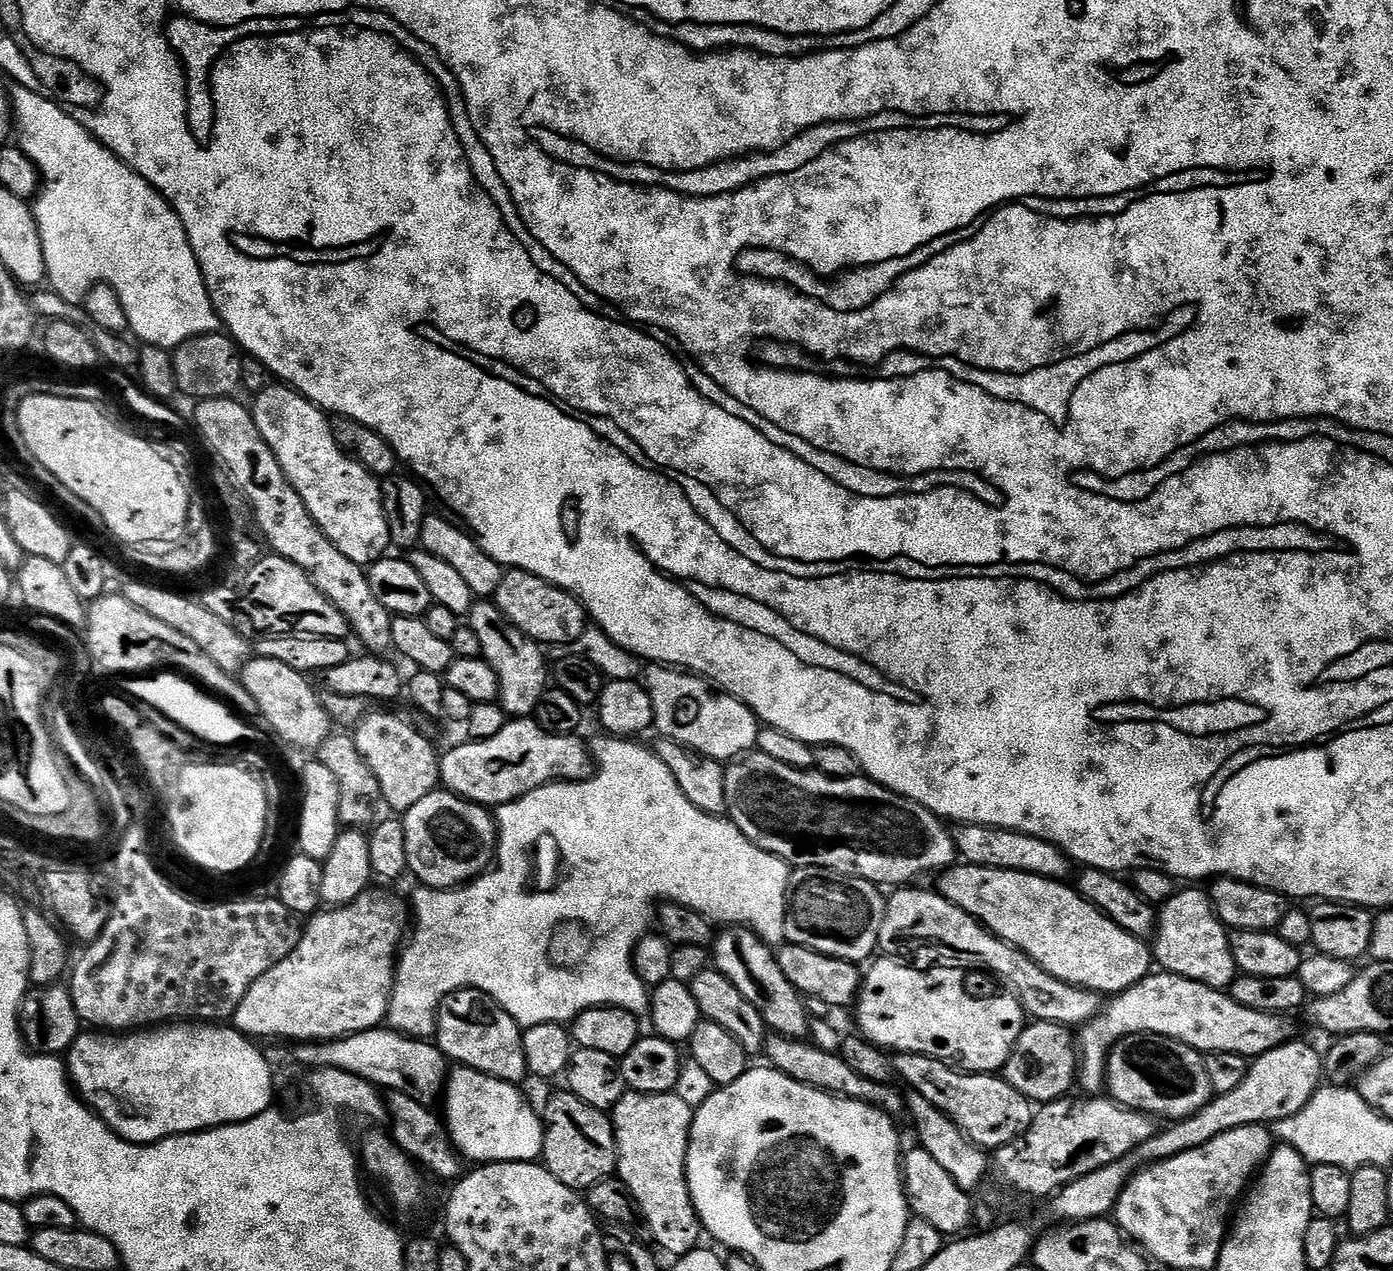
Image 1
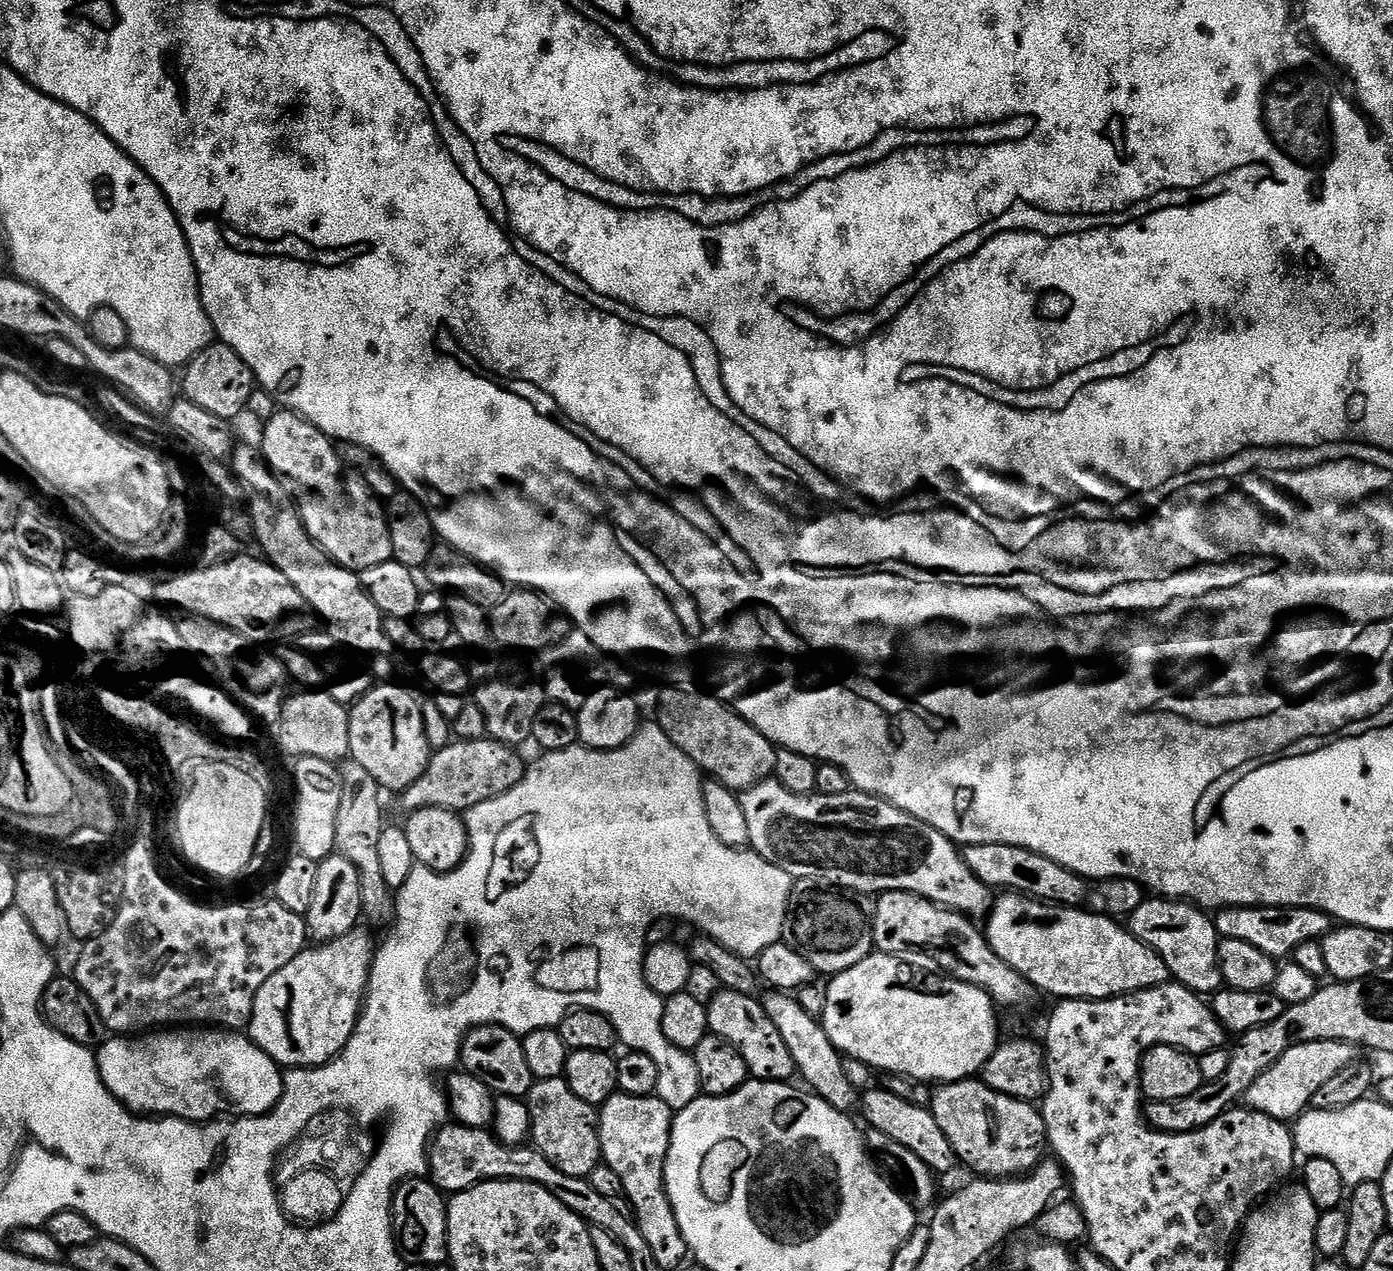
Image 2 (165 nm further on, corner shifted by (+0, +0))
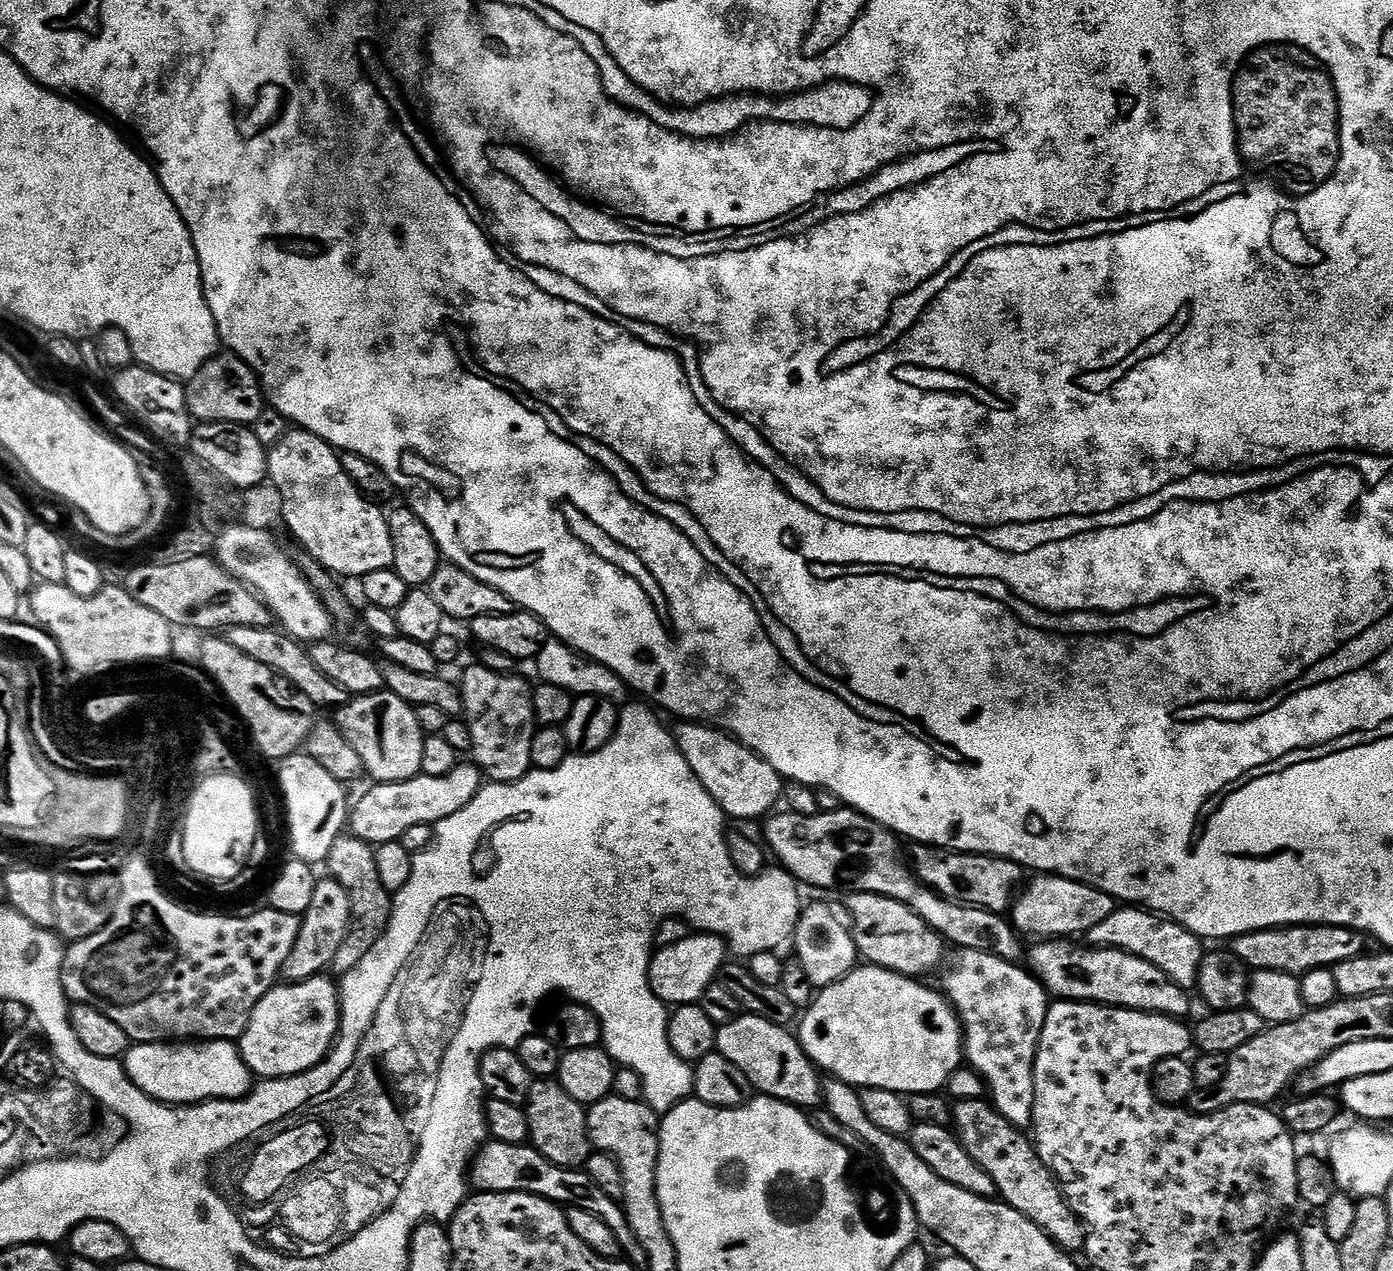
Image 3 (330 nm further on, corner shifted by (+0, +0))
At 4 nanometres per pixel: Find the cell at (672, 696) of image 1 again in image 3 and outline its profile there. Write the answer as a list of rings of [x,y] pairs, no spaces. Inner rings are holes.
[[[680,722],[675,726],[676,745],[682,758],[686,758],[686,766],[694,770],[694,778],[706,786],[706,794],[714,798],[725,817],[759,821],[777,807],[776,803],[781,803],[785,781],[776,773],[774,766],[767,764],[757,752],[751,752],[735,736],[707,724]]]

